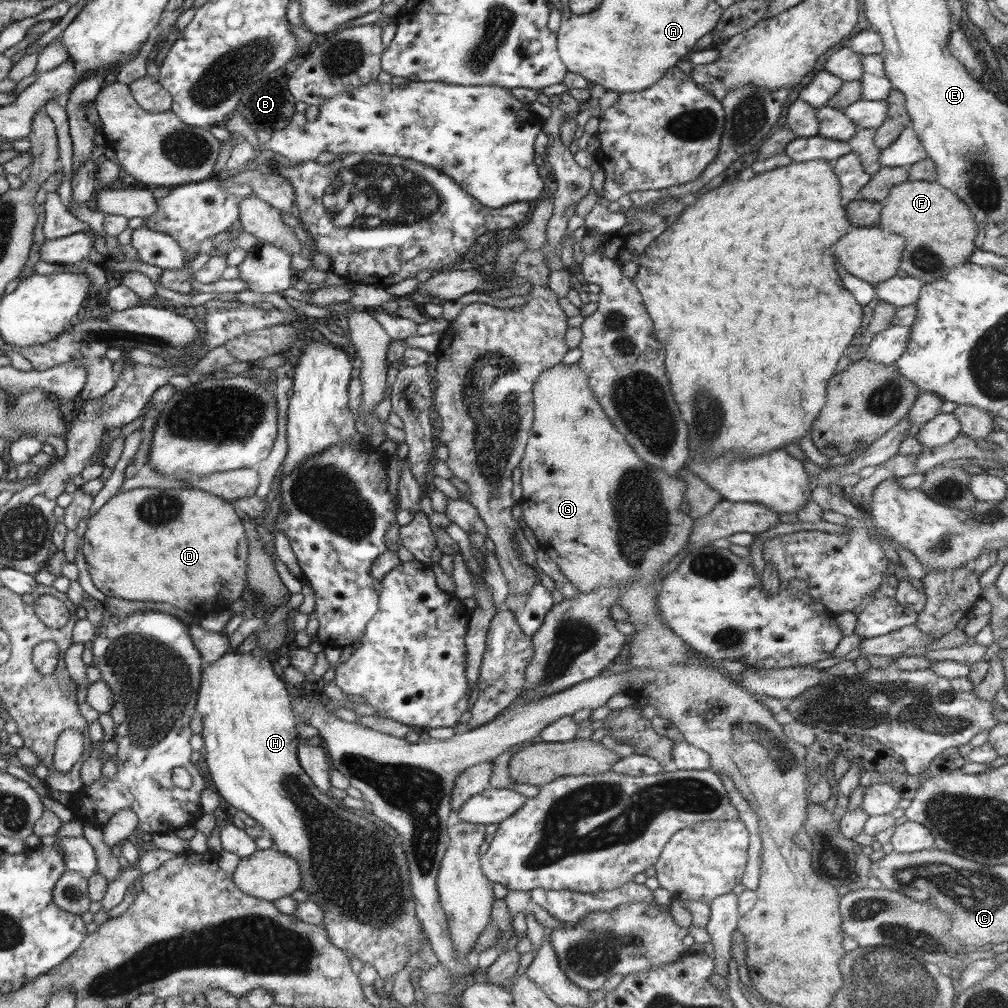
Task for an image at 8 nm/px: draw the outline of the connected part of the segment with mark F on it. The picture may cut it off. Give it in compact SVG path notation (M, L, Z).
M908 180L902 184L893 186L888 196L881 202L881 213L878 226L885 231L896 233L906 239L900 264L901 273L918 278L924 284L930 284L934 280L944 278L955 266L967 263L970 255L976 250L975 238L981 227L976 222L972 211L962 199L951 190L936 182L925 180Z

